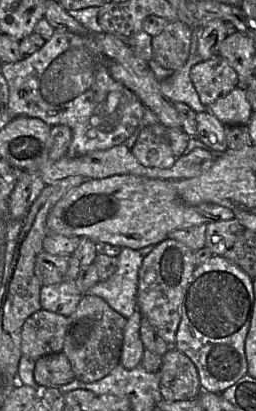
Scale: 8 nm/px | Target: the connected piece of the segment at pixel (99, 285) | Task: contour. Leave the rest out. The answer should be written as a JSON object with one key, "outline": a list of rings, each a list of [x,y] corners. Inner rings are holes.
{"outline":[[[156,245],[139,250],[122,248],[114,274],[105,281],[97,282],[87,294],[101,297],[123,317],[130,317],[137,311],[138,274],[144,258]]]}

